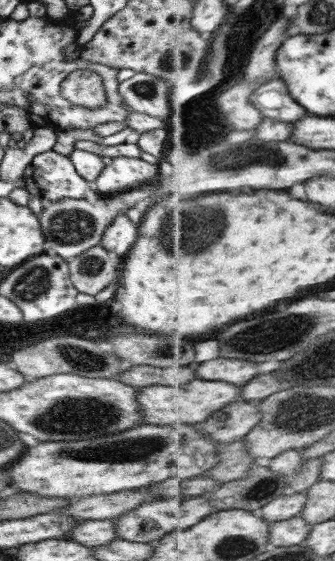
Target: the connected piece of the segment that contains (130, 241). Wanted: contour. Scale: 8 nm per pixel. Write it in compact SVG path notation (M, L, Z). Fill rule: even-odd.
M126 214L118 215L105 229L100 245L123 258L136 242L138 227Z

